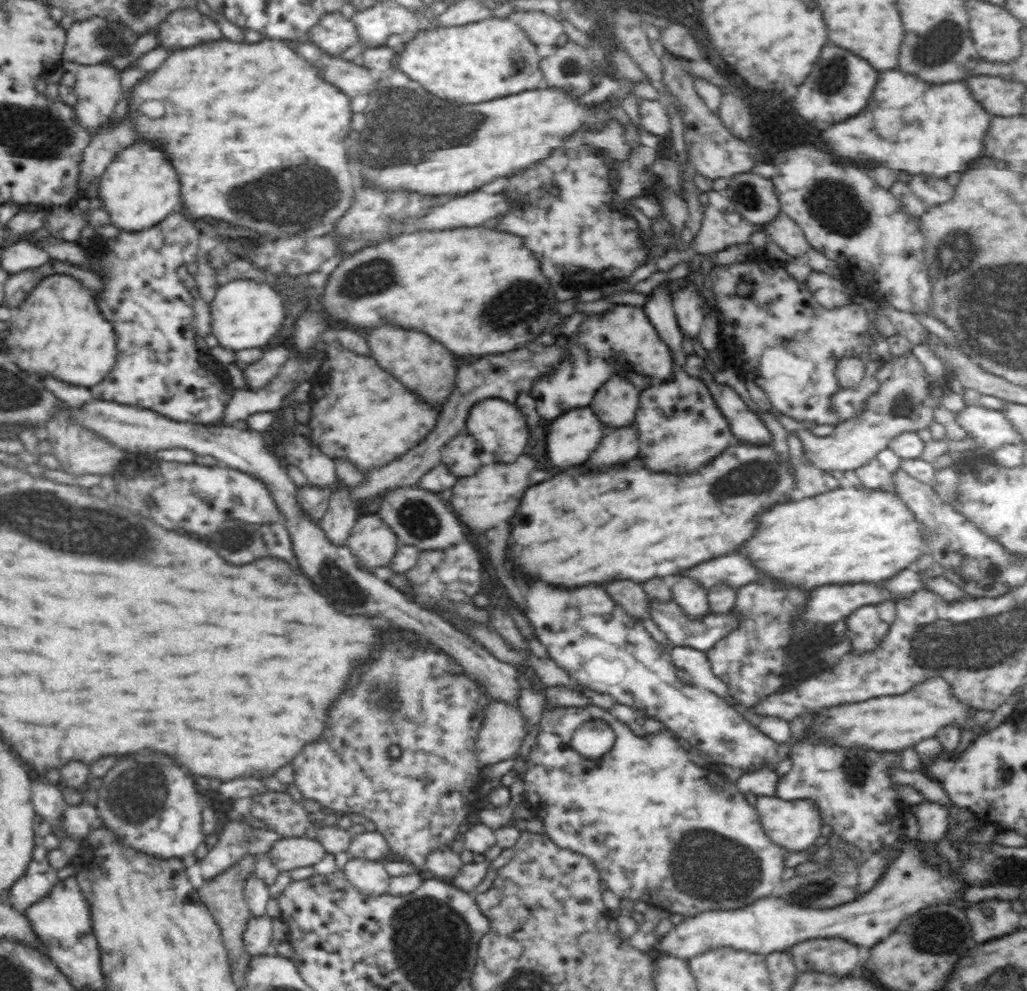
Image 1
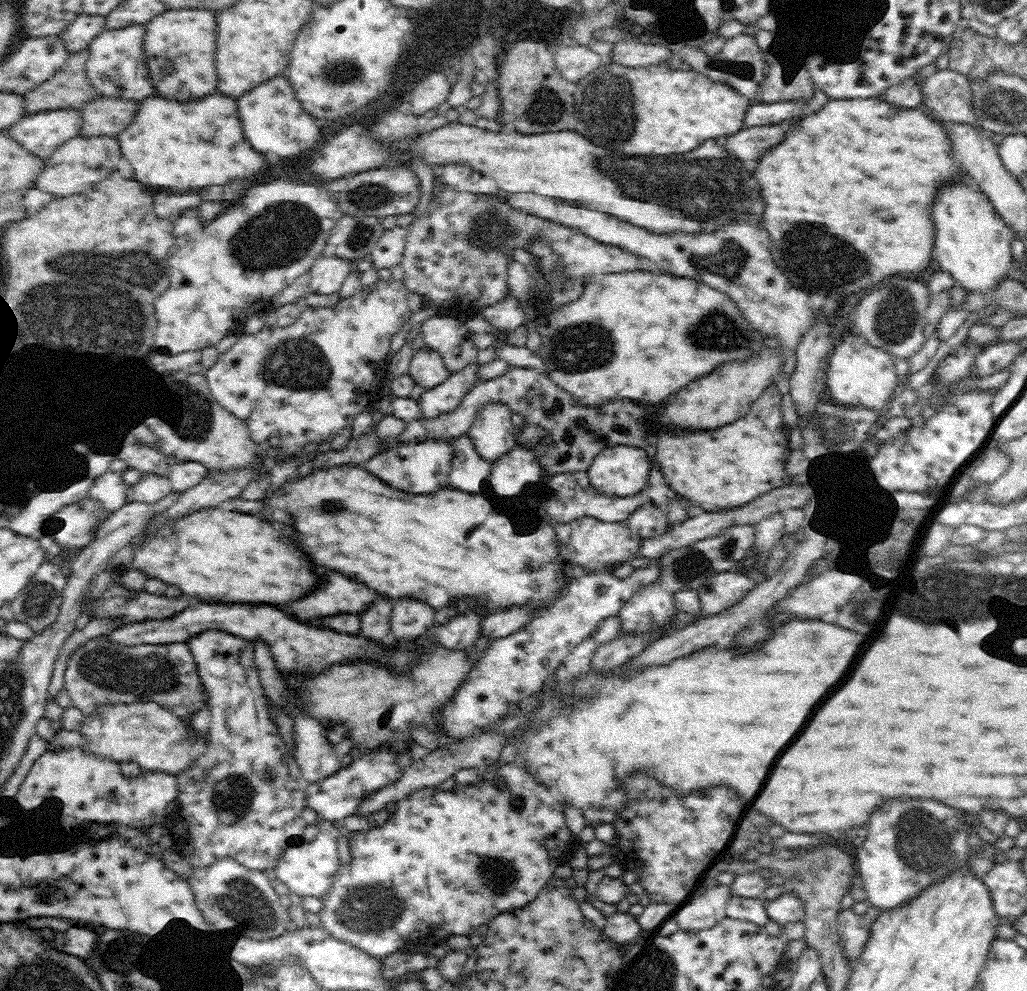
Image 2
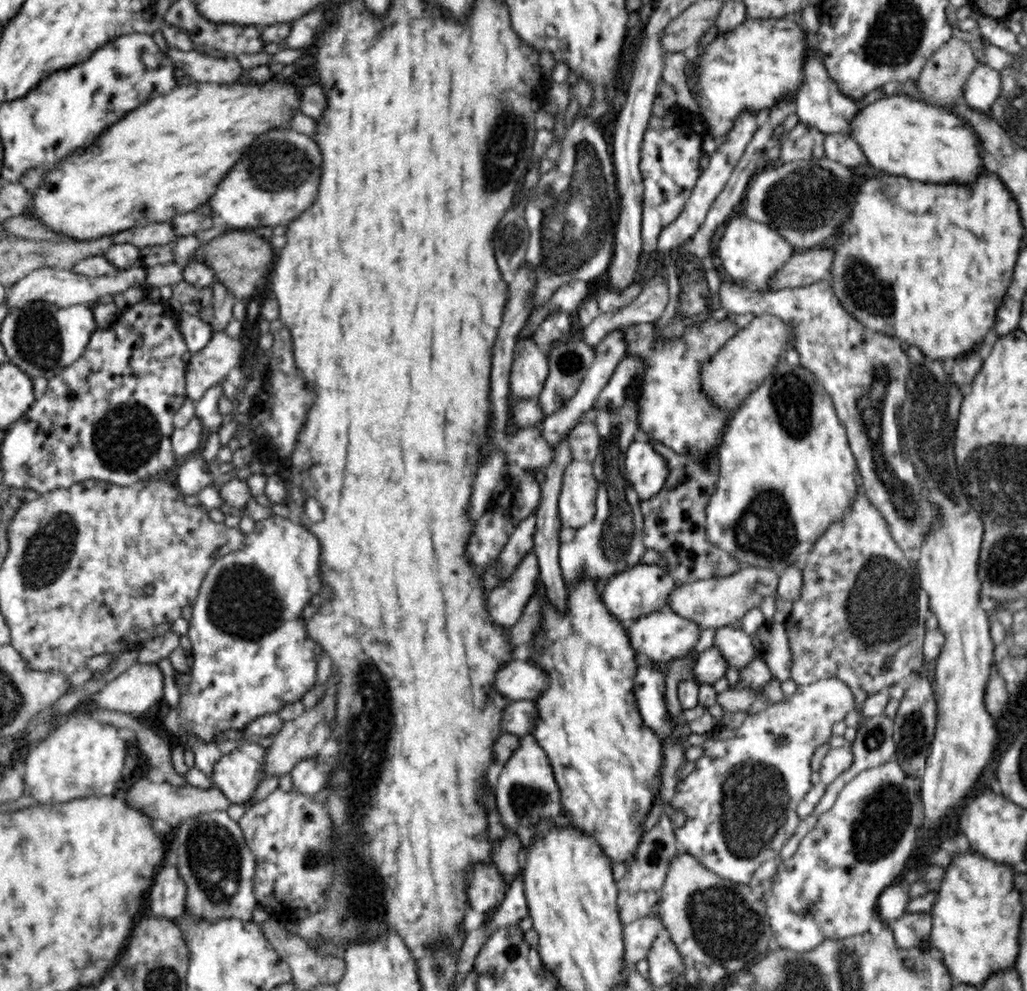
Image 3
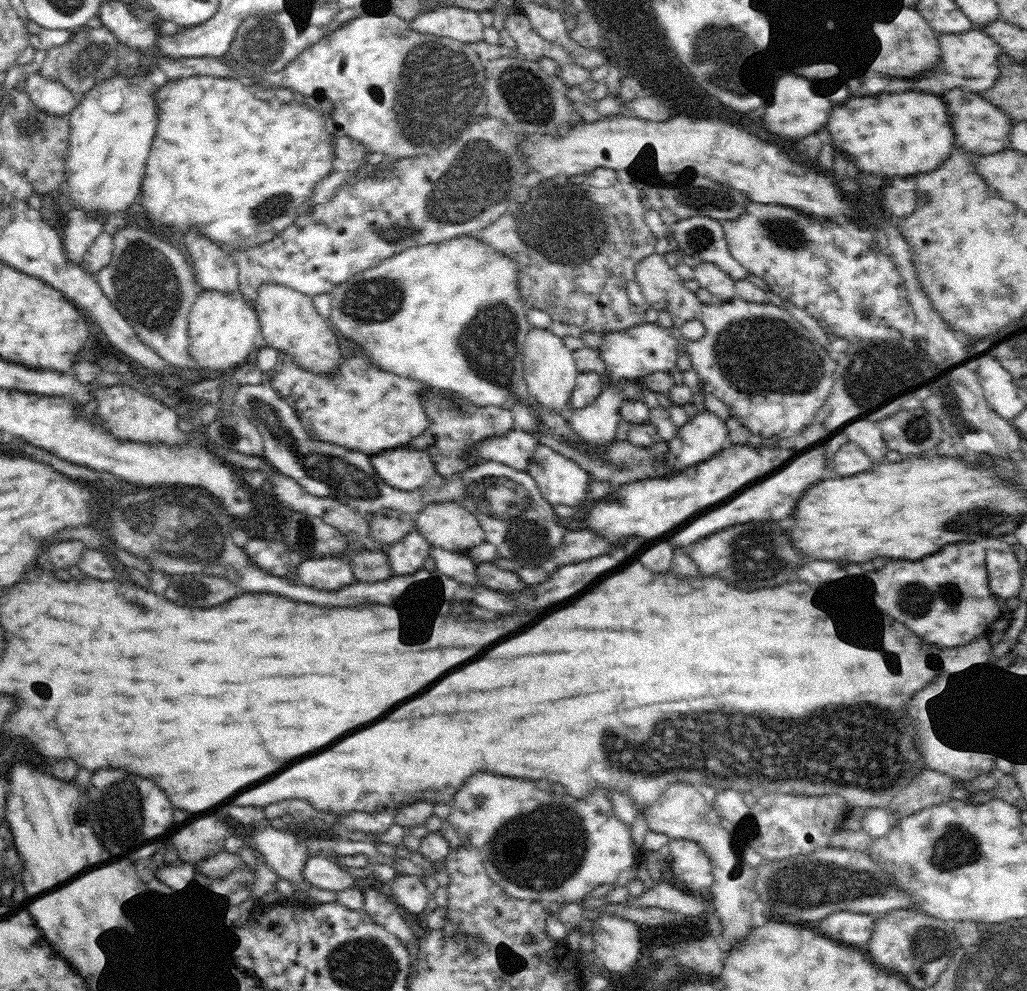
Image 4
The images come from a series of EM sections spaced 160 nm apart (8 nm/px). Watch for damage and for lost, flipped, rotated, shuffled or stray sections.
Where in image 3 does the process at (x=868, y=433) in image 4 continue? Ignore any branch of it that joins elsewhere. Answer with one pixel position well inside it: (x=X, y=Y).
(x=638, y=935)

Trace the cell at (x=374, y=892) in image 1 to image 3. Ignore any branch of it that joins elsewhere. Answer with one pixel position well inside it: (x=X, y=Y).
(x=205, y=370)

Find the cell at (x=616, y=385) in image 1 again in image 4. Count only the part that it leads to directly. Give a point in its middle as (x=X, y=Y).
(x=550, y=373)

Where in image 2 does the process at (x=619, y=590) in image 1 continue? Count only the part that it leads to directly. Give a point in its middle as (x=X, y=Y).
(x=502, y=624)

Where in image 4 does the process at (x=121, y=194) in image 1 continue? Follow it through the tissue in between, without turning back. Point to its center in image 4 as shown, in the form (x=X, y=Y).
(x=111, y=133)

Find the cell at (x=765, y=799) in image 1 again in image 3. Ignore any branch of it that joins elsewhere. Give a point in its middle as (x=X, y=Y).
(x=236, y=776)

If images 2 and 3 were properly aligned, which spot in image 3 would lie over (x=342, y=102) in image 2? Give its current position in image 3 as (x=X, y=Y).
(x=1006, y=749)

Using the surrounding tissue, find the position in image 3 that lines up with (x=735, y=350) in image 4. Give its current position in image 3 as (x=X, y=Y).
(x=769, y=778)

